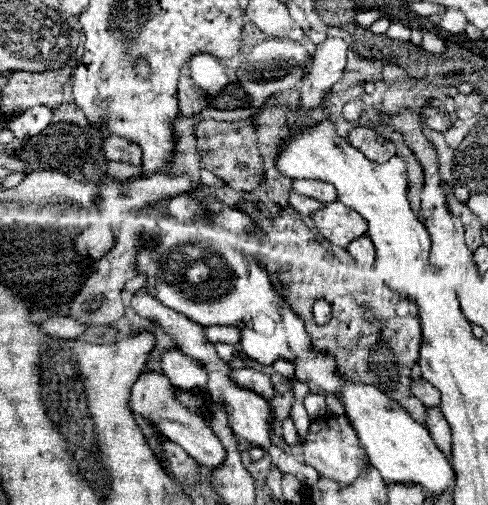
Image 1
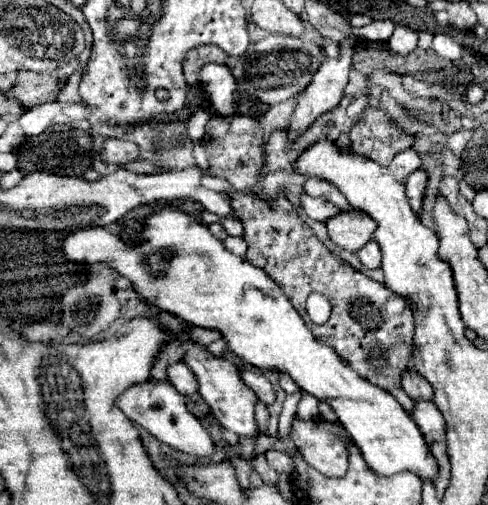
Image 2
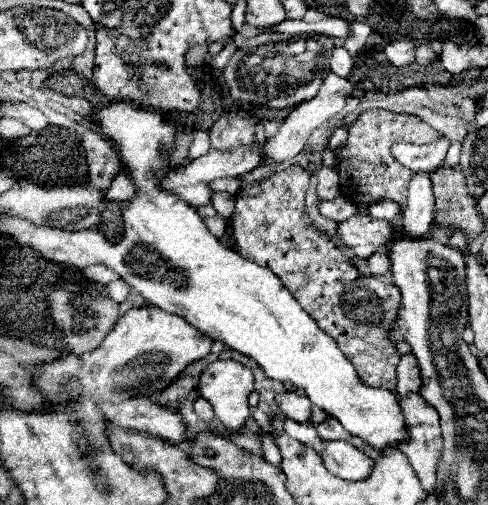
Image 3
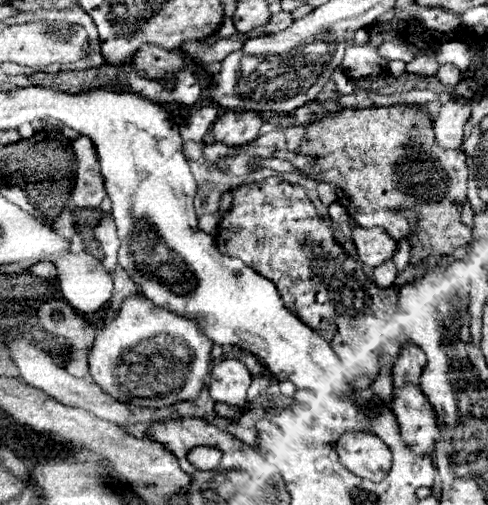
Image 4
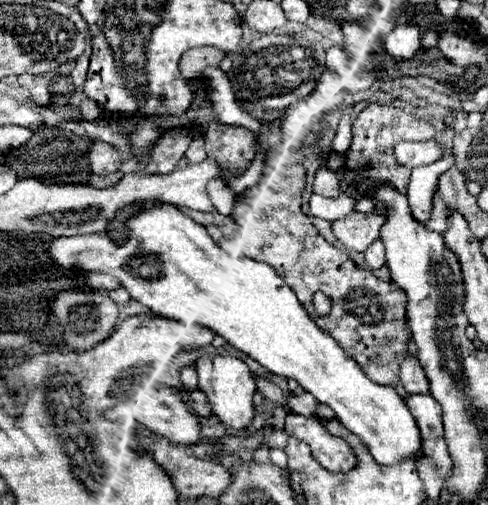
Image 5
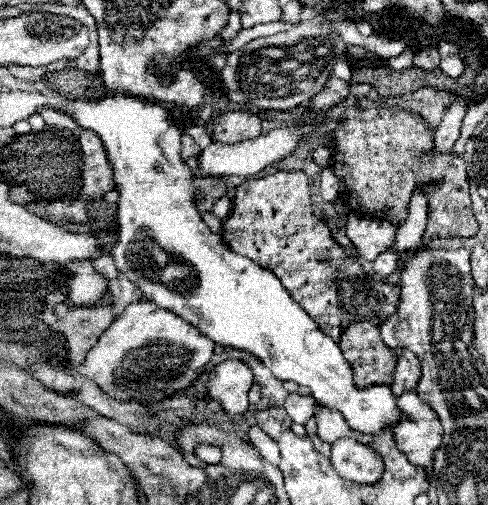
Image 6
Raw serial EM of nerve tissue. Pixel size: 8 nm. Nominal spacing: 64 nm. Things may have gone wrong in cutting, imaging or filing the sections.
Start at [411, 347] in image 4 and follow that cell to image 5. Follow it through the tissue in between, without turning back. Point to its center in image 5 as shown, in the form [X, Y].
[413, 378]

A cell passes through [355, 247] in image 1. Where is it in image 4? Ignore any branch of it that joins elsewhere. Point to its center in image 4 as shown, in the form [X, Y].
[385, 275]

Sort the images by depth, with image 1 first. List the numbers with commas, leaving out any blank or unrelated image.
1, 2, 5, 3, 6, 4

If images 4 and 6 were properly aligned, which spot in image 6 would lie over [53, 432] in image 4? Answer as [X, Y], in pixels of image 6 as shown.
[56, 429]

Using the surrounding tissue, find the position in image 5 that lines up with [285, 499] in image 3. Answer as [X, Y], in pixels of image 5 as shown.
[287, 496]

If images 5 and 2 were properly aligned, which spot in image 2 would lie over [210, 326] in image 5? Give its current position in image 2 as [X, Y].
[209, 330]

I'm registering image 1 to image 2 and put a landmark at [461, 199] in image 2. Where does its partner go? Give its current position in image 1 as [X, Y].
[456, 198]

